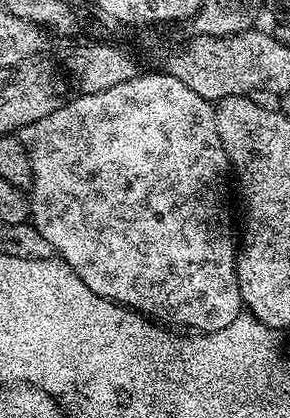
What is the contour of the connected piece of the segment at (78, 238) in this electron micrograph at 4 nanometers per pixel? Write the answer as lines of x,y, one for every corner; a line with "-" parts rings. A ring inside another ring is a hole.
138,72
133,78
123,80
123,84
115,84
115,88
106,88
103,92
95,92
87,96
73,98
63,108
51,112
51,116
43,116
43,120
35,120
35,124
27,124
19,132
23,148
27,148
27,156
31,160
33,184
29,198
31,225
51,244
54,255
66,262
99,296
120,306
128,306
138,314
150,320
156,320
169,328
184,328
189,332
210,334
219,328
227,328
235,319
242,317
239,280
237,279
237,257
239,242
233,239
233,218
229,215
229,182
231,186
231,169
223,143
219,140
215,124
216,112
214,103
203,96
191,92
187,84
175,80
175,76
164,72
145,74

